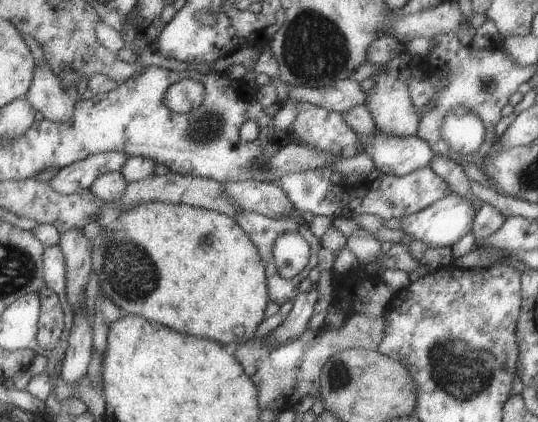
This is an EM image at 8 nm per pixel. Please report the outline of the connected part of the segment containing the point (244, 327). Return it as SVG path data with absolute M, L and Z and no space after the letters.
M142 202L127 211L120 212L118 218L107 227L102 226L101 232L91 240L91 244L93 245L91 251L93 271L98 277L100 289L125 313L142 316L145 320L162 323L166 327L172 327L188 335L196 335L196 337L208 335L208 339L214 339L220 343L238 343L239 345L252 340L258 325L264 320L264 310L269 301L265 265L256 244L243 227L229 215L190 204Z

